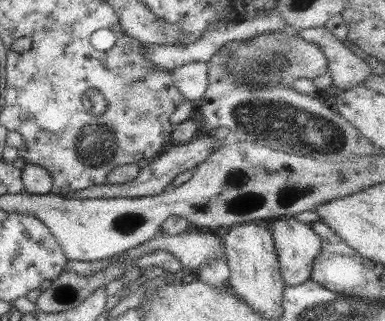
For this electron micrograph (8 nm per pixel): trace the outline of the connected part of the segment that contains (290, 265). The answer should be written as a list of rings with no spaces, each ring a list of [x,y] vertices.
[[[279,217],[271,229],[279,270],[287,287],[300,285],[311,278],[313,262],[321,254],[321,237],[311,225],[291,217]]]

